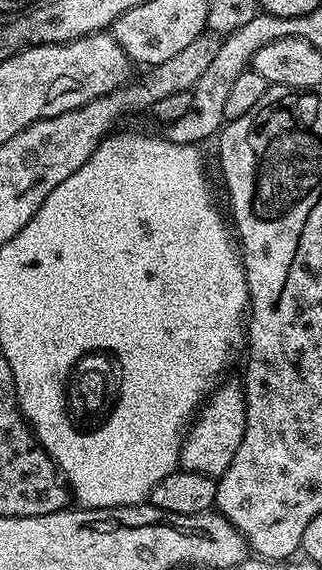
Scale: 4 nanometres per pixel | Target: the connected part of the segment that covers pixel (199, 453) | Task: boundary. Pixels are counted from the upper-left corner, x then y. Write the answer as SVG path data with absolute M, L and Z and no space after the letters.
M220 382L207 396L183 436L183 444L179 450L179 467L184 471L201 473L218 480L225 473L225 469L233 465L237 449L241 449L241 441L245 437L246 416L247 396L242 386L238 382Z

